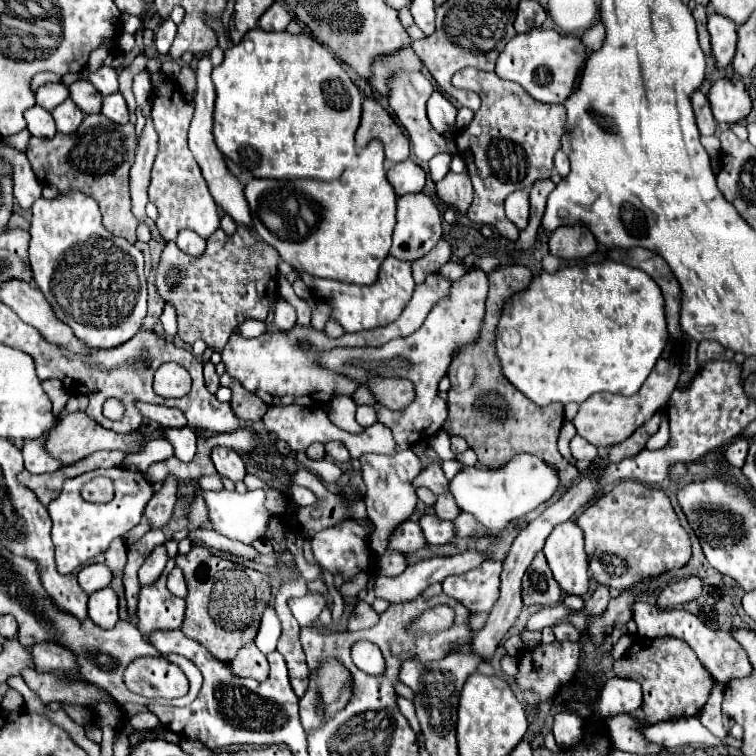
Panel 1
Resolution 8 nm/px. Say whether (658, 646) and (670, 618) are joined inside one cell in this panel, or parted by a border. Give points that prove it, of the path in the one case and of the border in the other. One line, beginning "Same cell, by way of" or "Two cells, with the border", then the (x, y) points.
Two cells, with the border (637, 637), (653, 638), (664, 637), (665, 635), (678, 637), (695, 650), (699, 661), (708, 670)

